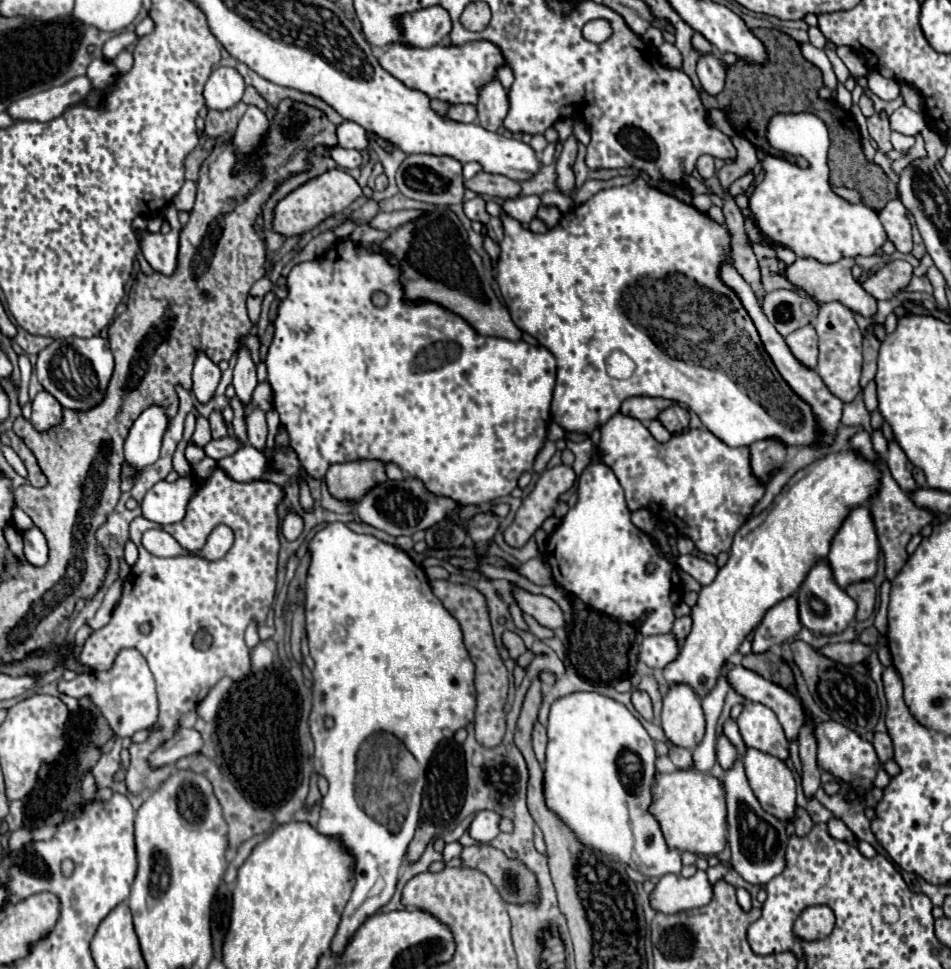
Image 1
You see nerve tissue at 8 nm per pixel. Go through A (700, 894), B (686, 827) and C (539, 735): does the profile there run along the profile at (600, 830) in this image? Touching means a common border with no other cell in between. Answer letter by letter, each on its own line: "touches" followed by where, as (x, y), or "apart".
A: touches (667, 873)
B: touches (658, 819)
C: touches (546, 745)

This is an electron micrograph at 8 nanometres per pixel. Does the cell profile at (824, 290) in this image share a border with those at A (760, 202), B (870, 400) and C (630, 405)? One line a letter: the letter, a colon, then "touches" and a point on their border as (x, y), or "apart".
A: touches (822, 261)
B: apart
C: apart

